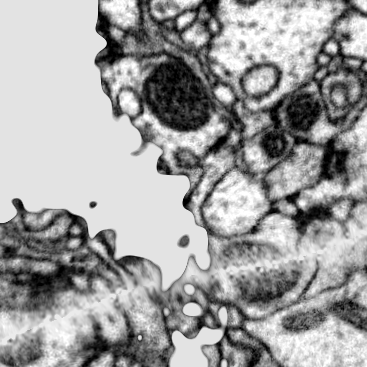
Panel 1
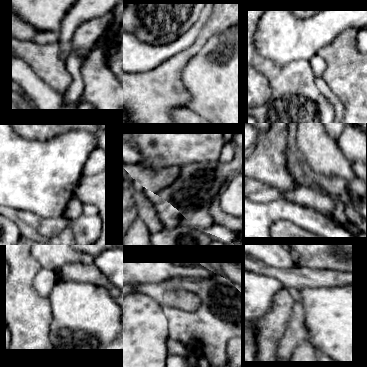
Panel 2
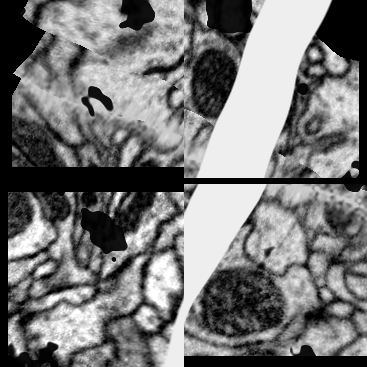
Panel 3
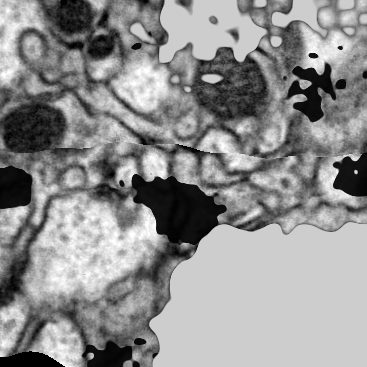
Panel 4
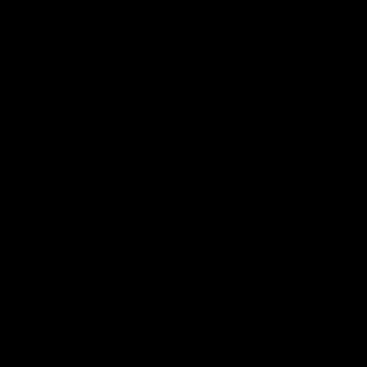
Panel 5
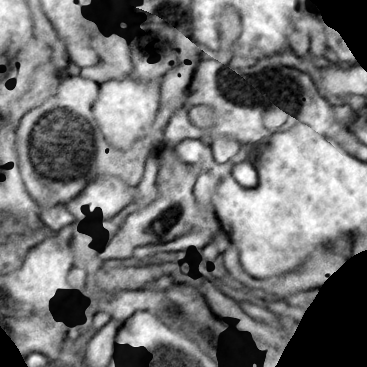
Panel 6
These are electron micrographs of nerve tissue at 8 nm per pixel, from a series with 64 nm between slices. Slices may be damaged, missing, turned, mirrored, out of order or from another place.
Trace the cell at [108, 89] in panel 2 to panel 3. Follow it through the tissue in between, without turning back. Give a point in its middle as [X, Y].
[164, 280]

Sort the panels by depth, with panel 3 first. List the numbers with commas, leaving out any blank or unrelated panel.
3, 6, 1, 4, 2

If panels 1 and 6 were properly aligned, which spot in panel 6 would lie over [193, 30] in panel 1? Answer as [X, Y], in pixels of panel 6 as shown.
[303, 34]

